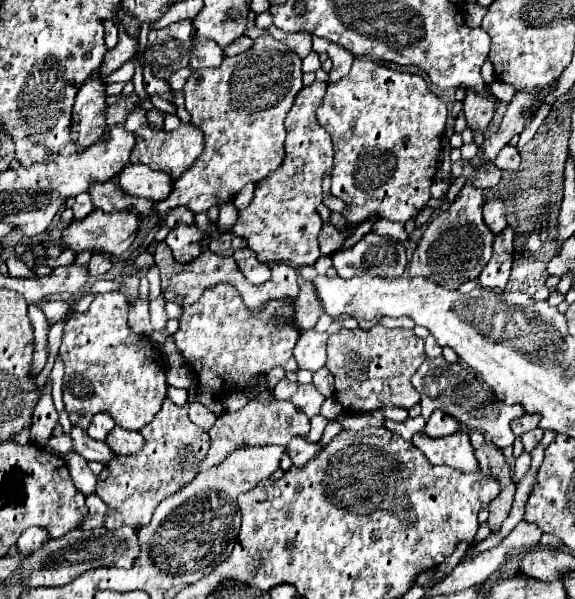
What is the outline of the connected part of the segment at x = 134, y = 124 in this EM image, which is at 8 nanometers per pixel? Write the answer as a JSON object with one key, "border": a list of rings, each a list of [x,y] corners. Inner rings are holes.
{"border":[[[135,111],[129,115],[125,129],[133,131],[137,135],[137,143],[129,157],[129,163],[145,163],[155,171],[167,173],[171,179],[181,177],[181,173],[185,173],[185,169],[189,169],[189,165],[193,165],[193,161],[197,161],[197,157],[203,153],[203,147],[205,147],[203,133],[195,125],[181,125],[173,133],[167,133],[163,129],[149,127],[145,121],[145,113],[141,113],[141,111]]]}

